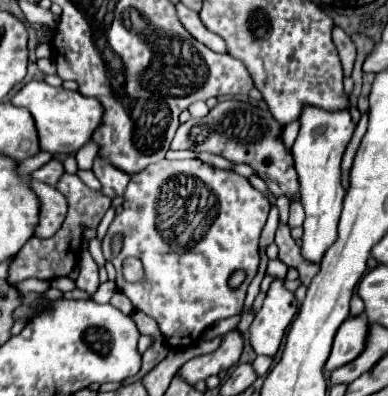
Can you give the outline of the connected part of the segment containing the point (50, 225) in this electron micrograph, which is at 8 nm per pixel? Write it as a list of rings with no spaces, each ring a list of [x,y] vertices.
[[[33,180],[31,184],[33,192],[39,198],[39,222],[35,226],[35,236],[39,238],[51,238],[63,224],[65,214],[67,214],[67,202],[65,196],[57,192],[57,188]]]

